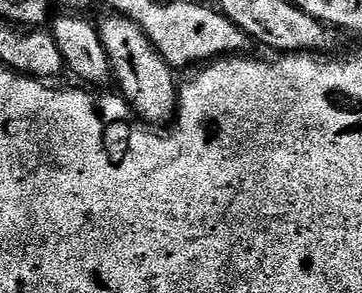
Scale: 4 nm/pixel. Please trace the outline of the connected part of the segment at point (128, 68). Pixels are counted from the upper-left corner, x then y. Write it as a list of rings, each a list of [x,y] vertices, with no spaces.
[[[122,17],[116,21],[116,25],[105,25],[101,20],[98,30],[100,32],[101,42],[104,44],[105,53],[111,65],[111,76],[114,78],[116,85],[117,83],[120,84],[121,90],[119,89],[119,92],[122,94],[124,100],[132,106],[133,114],[145,126],[167,126],[178,112],[178,80],[176,81],[177,74],[174,72],[172,66],[166,63],[163,54],[156,49],[151,38],[148,37],[147,33],[144,32],[135,20],[130,21],[130,19]]]

